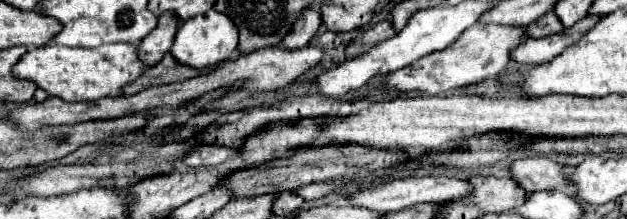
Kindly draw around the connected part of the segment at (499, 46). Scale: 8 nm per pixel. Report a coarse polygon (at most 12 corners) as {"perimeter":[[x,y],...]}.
{"perimeter":[[475,23],[387,87],[451,95],[497,77],[527,27]]}

